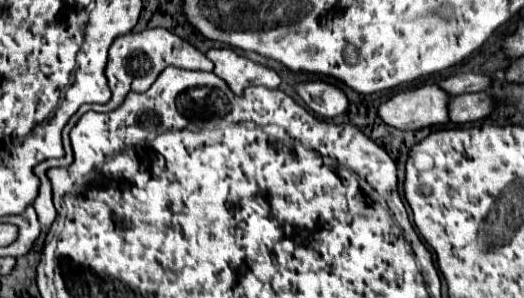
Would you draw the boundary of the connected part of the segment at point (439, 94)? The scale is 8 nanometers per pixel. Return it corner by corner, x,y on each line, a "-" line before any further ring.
420,85
416,89
410,91
400,91
396,95
392,95
386,103
378,105
378,117
396,129
402,131
412,131
412,129
422,129
422,127
430,127
430,125
442,125
448,123
448,95
436,87
436,85

